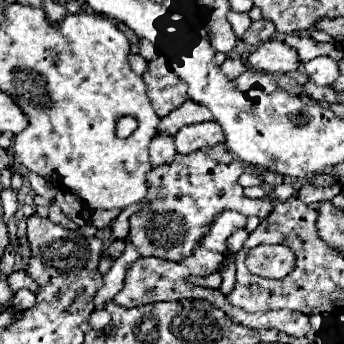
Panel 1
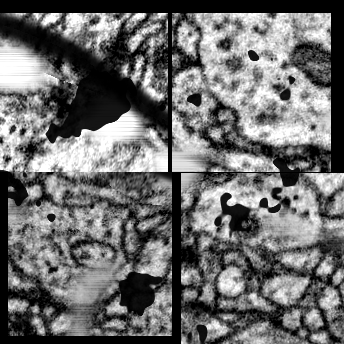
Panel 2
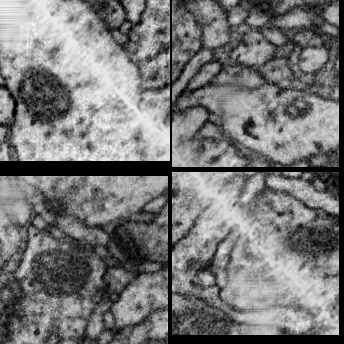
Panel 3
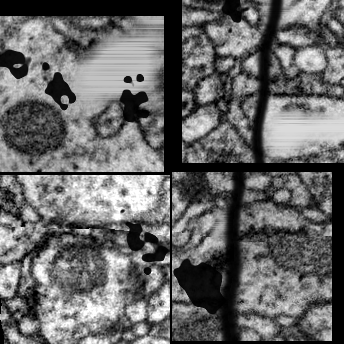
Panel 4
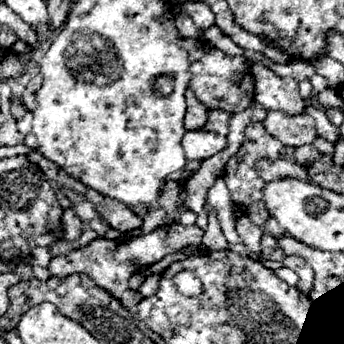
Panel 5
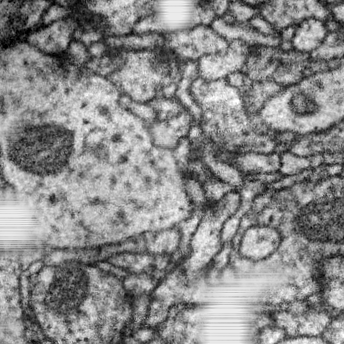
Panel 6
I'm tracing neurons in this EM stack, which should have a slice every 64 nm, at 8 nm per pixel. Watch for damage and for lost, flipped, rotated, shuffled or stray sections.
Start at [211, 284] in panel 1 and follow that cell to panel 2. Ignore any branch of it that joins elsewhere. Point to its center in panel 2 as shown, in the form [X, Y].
[151, 222]

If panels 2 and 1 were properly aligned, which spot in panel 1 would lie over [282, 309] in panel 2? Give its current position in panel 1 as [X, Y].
[273, 39]

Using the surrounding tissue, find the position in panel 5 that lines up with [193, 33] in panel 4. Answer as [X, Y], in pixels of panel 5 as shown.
[246, 65]

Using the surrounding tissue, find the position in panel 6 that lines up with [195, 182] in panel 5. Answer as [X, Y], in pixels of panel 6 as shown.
[196, 164]

